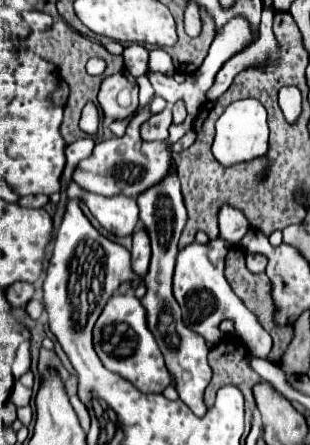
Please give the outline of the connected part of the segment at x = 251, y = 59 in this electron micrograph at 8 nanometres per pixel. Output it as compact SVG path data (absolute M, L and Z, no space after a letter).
M261 35L259 41L255 41L253 45L249 45L247 49L243 49L235 57L227 59L227 63L223 63L223 67L215 75L211 89L207 91L207 99L217 101L229 89L233 77L239 71L243 71L251 65L263 65L265 61L269 61L269 59L273 61L275 57L277 57L277 41L263 41L263 35Z

